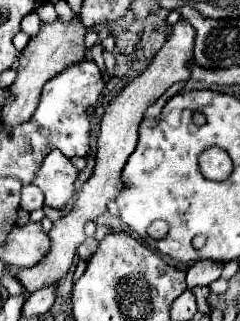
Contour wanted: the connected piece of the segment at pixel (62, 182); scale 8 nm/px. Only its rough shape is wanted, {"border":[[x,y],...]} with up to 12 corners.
{"border":[[52,151],[34,177],[44,205],[64,209],[78,169]]}

